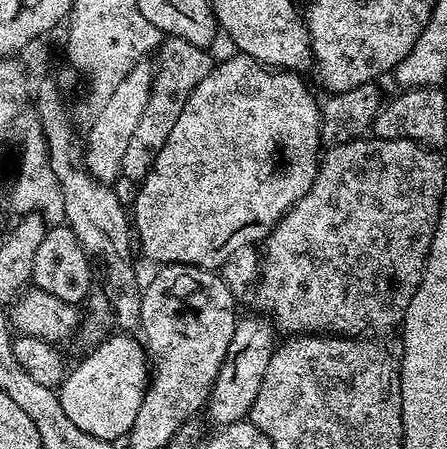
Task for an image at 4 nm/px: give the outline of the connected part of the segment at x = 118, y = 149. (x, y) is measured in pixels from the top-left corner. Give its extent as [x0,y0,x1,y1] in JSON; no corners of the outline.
[83,60,155,183]

